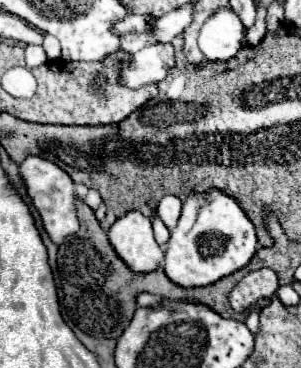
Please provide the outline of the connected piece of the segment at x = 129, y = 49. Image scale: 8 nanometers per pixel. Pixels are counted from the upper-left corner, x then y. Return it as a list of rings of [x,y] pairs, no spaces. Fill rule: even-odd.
[[[143,32],[143,34],[125,34],[121,38],[121,48],[123,54],[135,54],[137,50],[141,50],[143,46],[147,46],[151,42],[151,32]]]

